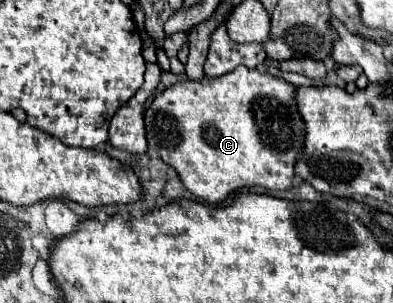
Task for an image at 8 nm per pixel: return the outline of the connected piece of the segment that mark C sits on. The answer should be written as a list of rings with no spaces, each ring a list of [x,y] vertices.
[[[237,66],[237,70],[219,78],[175,84],[157,94],[153,104],[145,110],[149,148],[157,150],[159,156],[179,172],[179,178],[191,194],[211,204],[223,202],[239,188],[261,186],[269,190],[289,190],[293,186],[295,164],[301,158],[301,146],[305,146],[305,124],[301,124],[295,90],[297,86],[247,66]]]

